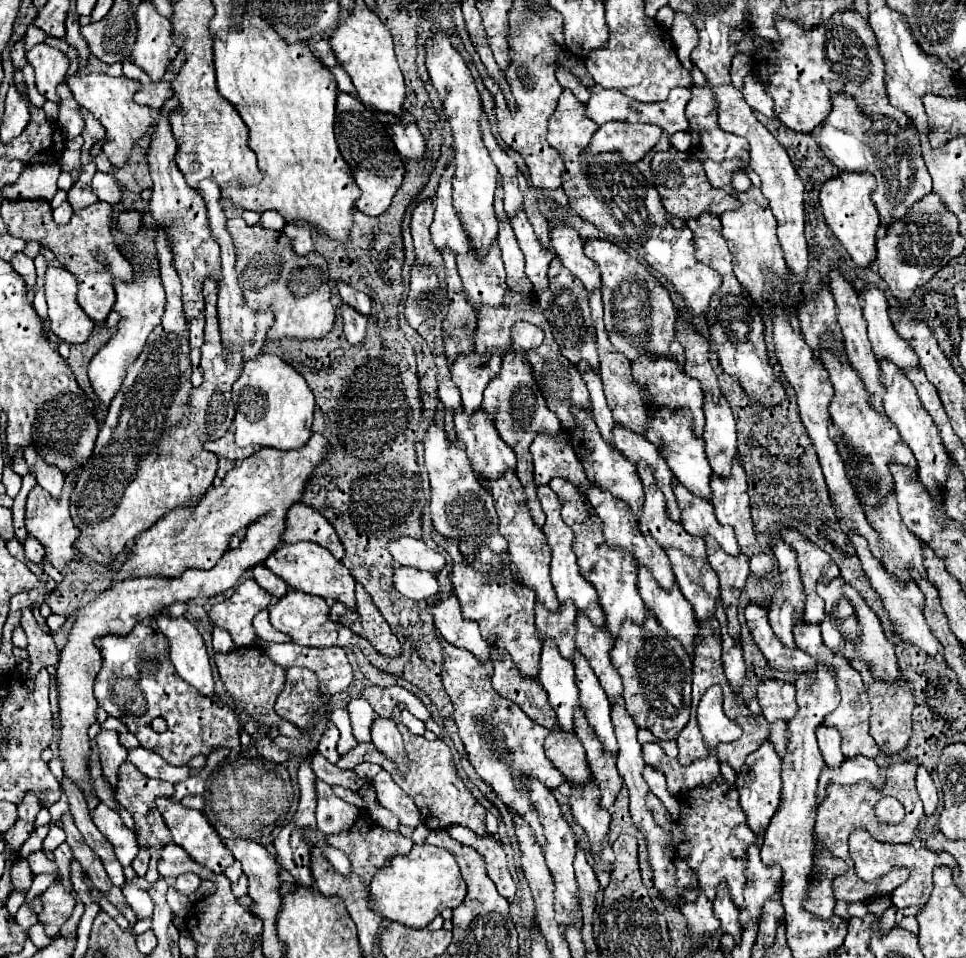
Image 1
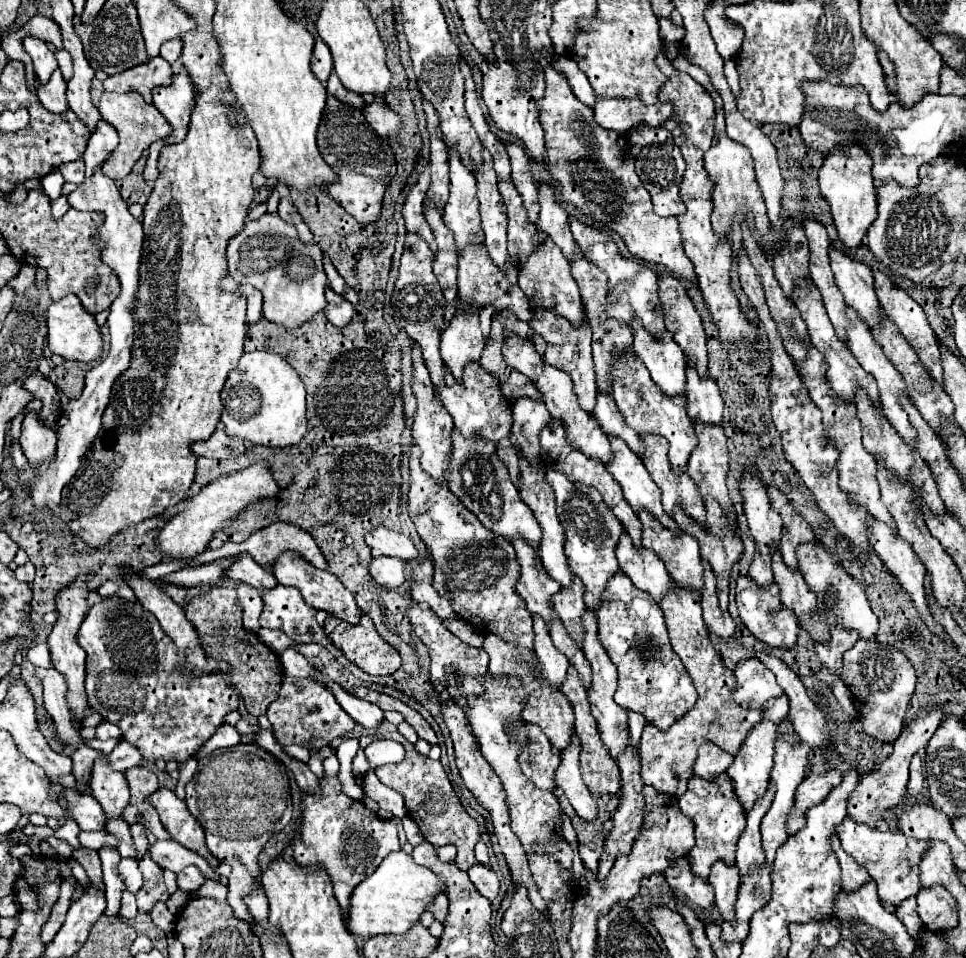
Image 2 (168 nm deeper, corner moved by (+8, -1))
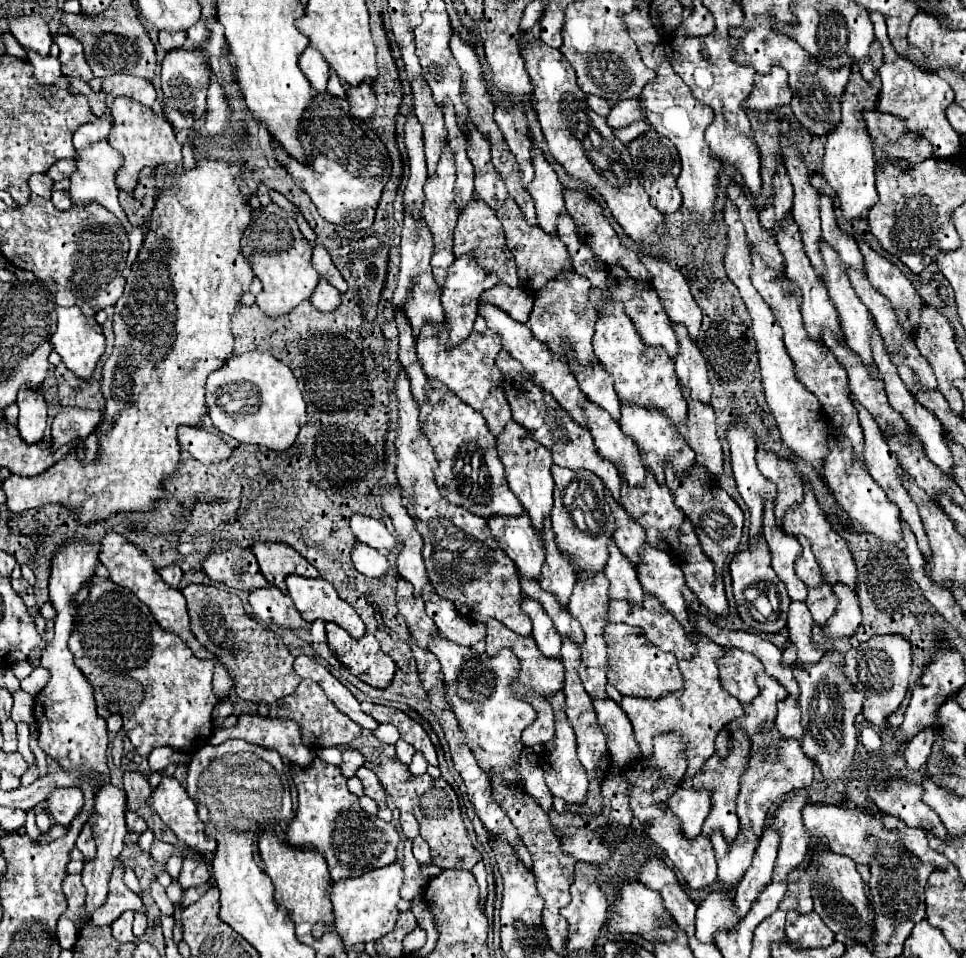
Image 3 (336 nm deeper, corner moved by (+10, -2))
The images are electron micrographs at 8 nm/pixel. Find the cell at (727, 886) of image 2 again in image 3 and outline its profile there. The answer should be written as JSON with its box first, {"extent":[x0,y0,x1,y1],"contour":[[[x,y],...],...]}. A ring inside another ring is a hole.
{"extent":[709,830,759,890],"contour":[[[741,830],[733,844],[729,844],[729,840],[725,840],[725,836],[721,836],[719,832],[713,832],[713,836],[709,838],[717,856],[721,888],[731,890],[751,866],[759,840],[753,840],[753,836],[741,836]]]}

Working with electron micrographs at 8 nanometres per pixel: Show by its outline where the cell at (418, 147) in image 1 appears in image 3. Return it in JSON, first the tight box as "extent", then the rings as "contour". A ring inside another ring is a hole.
{"extent":[347,82,377,120],"contour":[[[367,82],[347,88],[347,100],[349,100],[353,116],[361,120],[369,120],[377,108],[377,98]]]}

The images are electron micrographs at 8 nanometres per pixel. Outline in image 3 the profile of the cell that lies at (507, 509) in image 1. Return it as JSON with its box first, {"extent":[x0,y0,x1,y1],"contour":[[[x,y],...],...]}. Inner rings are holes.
{"extent":[421,380,523,518],"contour":[[[427,380],[427,402],[421,404],[421,434],[429,440],[429,444],[435,450],[437,456],[437,472],[435,472],[435,480],[437,480],[437,488],[441,492],[441,496],[445,496],[445,500],[449,500],[451,504],[469,508],[473,514],[489,518],[493,514],[507,514],[507,516],[519,516],[523,512],[521,502],[517,500],[517,496],[513,496],[507,480],[505,480],[505,472],[503,472],[503,464],[497,456],[495,450],[495,436],[489,432],[485,418],[475,412],[473,408],[469,408],[463,400],[459,400],[453,392],[449,392],[449,388],[445,388],[439,380]]]}

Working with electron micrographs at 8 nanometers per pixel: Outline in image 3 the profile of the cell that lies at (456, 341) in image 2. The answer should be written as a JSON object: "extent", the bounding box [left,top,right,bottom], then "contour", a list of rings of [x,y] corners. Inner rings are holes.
{"extent":[443,254,485,346],"contour":[[[465,254],[459,256],[451,266],[449,266],[449,276],[445,280],[445,288],[443,288],[443,308],[447,314],[447,324],[449,324],[449,346],[455,346],[459,342],[463,342],[475,324],[477,318],[477,302],[479,296],[483,292],[483,280],[485,280],[485,272],[481,272],[481,266],[477,264],[477,260],[473,260],[473,254]]]}

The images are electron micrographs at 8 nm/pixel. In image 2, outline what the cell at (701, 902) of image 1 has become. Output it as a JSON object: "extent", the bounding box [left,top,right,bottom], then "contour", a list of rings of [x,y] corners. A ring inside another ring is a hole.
{"extent":[665,857,713,911],"contour":[[[685,857],[677,859],[675,865],[665,871],[665,879],[677,897],[685,897],[687,903],[701,907],[701,911],[709,911],[713,907],[713,891],[709,883],[693,875]]]}

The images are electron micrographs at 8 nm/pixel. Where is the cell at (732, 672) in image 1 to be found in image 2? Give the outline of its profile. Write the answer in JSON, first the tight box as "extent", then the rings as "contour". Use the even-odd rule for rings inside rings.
{"extent":[701,561,735,639],"contour":[[[703,561],[705,565],[705,589],[701,593],[701,607],[703,607],[703,619],[709,627],[709,631],[719,637],[719,639],[731,639],[735,633],[735,621],[731,619],[729,613],[723,613],[717,605],[717,591],[715,591],[715,575],[711,567]]]}

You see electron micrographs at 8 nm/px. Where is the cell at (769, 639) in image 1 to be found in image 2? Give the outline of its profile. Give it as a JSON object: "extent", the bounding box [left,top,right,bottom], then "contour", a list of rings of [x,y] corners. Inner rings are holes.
{"extent":[737,577,797,649],"contour":[[[741,577],[737,581],[737,607],[739,607],[739,617],[743,625],[759,639],[761,643],[769,647],[779,647],[779,649],[793,649],[797,645],[797,621],[795,615],[785,609],[779,601],[779,587],[773,585],[769,589],[761,589],[755,585],[751,577]]]}

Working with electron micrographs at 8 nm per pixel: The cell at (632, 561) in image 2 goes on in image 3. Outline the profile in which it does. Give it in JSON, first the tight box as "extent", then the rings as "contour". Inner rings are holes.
{"extent":[605,488,645,564],"contour":[[[605,488],[605,498],[607,504],[611,506],[611,512],[615,516],[615,542],[619,546],[619,550],[629,558],[631,564],[639,564],[639,554],[637,550],[645,544],[645,532],[643,528],[637,524],[637,520],[633,520],[633,516],[629,516],[625,512],[625,508],[621,508],[619,502],[613,500],[613,496],[609,496],[609,490]]]}

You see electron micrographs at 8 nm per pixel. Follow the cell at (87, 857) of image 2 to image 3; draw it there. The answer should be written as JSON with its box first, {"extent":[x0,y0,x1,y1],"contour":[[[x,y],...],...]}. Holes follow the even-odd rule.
{"extent":[77,824,95,860],"contour":[[[89,824],[83,826],[83,830],[81,830],[79,838],[77,838],[77,848],[83,852],[85,860],[93,860],[93,858],[95,858],[95,840],[93,840],[93,836],[91,836]]]}

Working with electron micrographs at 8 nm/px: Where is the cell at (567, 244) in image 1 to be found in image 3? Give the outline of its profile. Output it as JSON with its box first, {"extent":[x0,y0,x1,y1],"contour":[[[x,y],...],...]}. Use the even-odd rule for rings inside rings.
{"extent":[529,146,565,234],"contour":[[[533,146],[533,168],[535,168],[535,178],[529,184],[529,192],[535,200],[535,210],[537,210],[537,224],[547,232],[555,234],[557,232],[557,218],[565,210],[563,204],[563,184],[559,182],[555,170],[551,164],[545,160],[541,148]]]}

